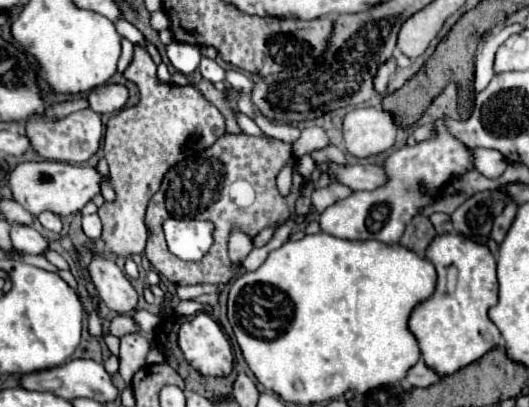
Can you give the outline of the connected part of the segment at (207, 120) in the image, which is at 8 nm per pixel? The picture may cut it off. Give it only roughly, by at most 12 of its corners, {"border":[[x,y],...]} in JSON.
{"border":[[134,44],[140,102],[114,114],[104,256],[144,252],[164,174],[226,134],[194,86],[160,84]]}

